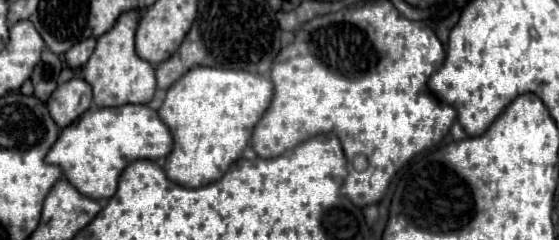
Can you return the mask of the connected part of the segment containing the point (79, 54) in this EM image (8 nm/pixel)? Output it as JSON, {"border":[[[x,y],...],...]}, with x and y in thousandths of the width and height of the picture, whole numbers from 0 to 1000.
{"border":[[[168,154],[136,179],[136,188],[118,221],[118,263],[122,263],[129,288],[147,279],[147,271],[157,254],[157,238],[165,229],[168,196],[172,196],[172,163],[168,163]]]}

